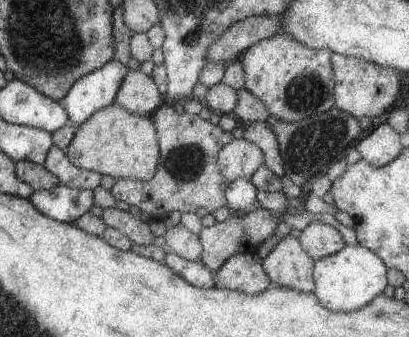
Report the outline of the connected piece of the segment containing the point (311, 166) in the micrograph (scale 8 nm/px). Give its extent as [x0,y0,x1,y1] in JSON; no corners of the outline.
[265,106,362,187]

